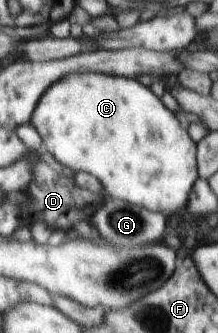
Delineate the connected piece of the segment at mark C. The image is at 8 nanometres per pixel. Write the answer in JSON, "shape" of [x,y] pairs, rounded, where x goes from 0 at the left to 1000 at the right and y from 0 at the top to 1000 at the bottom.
{"shape":[[[349,219],[239,255],[170,309],[147,375],[197,417],[202,441],[284,495],[344,520],[436,526],[477,556],[477,586],[670,622],[734,640],[844,640],[872,580],[917,535],[908,441],[835,363],[743,309],[743,297],[628,237]]]}

